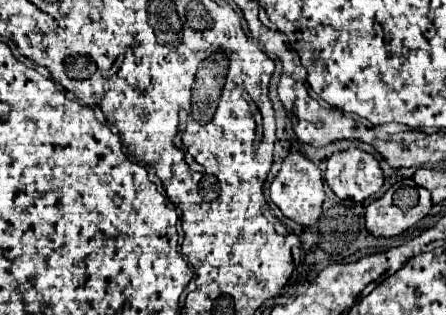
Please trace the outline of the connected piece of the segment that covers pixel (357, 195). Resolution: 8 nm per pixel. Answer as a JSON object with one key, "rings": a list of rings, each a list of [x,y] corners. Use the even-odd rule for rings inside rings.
{"rings":[[[351,147],[327,161],[325,181],[339,199],[363,201],[383,187],[383,171],[371,153]]]}

